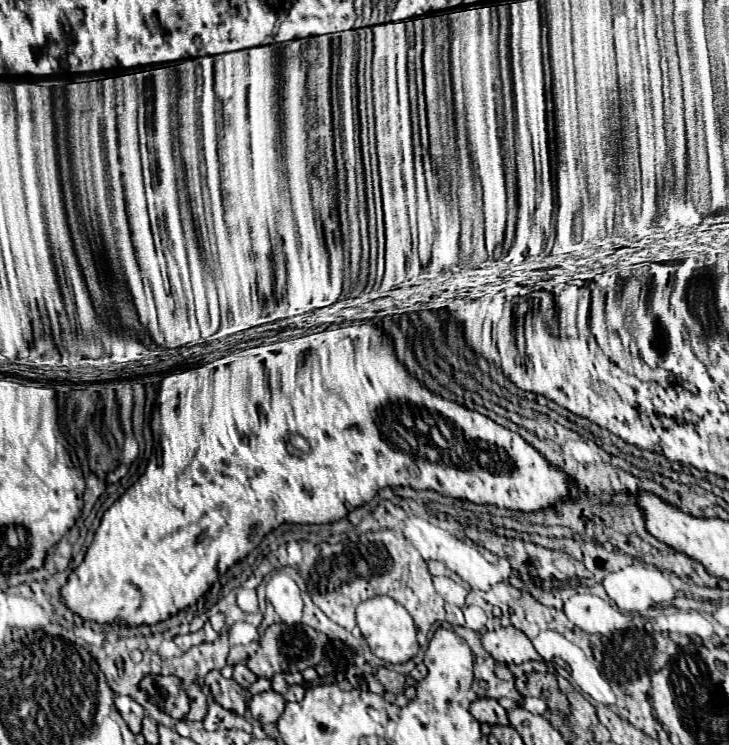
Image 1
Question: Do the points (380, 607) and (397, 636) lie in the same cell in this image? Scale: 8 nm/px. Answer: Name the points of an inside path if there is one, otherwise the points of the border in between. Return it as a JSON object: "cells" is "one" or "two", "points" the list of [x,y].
{"cells":"one","points":[[388,623]]}

